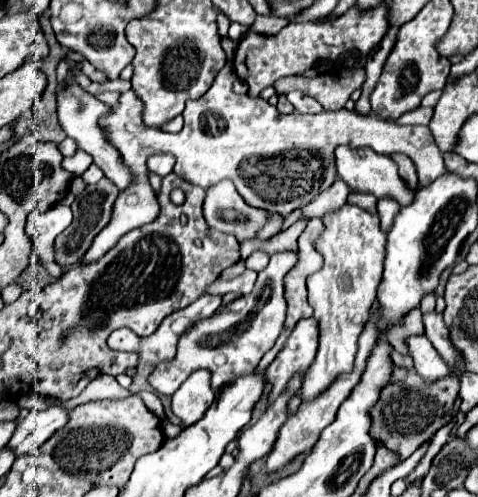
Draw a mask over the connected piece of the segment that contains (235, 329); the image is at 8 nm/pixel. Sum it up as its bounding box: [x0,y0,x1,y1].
[149,249,299,395]

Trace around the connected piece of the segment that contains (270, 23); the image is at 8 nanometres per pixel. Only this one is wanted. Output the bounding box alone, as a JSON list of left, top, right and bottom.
[251,15,287,35]

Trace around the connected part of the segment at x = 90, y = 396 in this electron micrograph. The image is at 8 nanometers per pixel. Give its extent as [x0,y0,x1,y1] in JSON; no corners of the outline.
[63,375,131,409]

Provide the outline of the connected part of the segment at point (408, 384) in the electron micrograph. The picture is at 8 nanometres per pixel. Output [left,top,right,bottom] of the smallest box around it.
[371,369,459,459]

